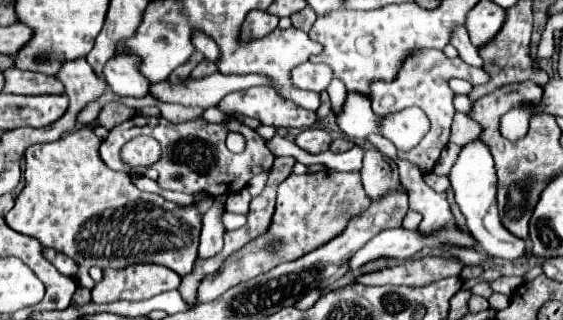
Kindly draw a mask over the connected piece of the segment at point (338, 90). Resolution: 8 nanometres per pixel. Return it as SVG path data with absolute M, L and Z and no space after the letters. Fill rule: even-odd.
M332 79L332 83L328 85L326 89L330 93L330 99L332 99L332 109L336 113L336 109L342 109L342 103L344 103L344 95L346 95L346 87L340 79Z

